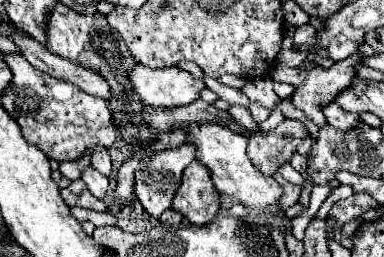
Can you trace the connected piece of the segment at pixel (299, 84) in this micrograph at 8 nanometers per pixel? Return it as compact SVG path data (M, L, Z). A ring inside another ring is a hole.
M355 52L351 54L349 58L341 60L341 62L335 62L331 68L323 68L323 66L313 66L311 70L297 70L296 68L282 68L277 67L272 72L271 77L274 81L290 83L295 87L295 94L291 96L291 102L303 110L319 128L327 124L321 108L327 106L331 102L331 92L339 92L339 88L345 88L353 82L353 78L357 76L355 68L359 64L363 64L363 58L365 54L363 52Z

